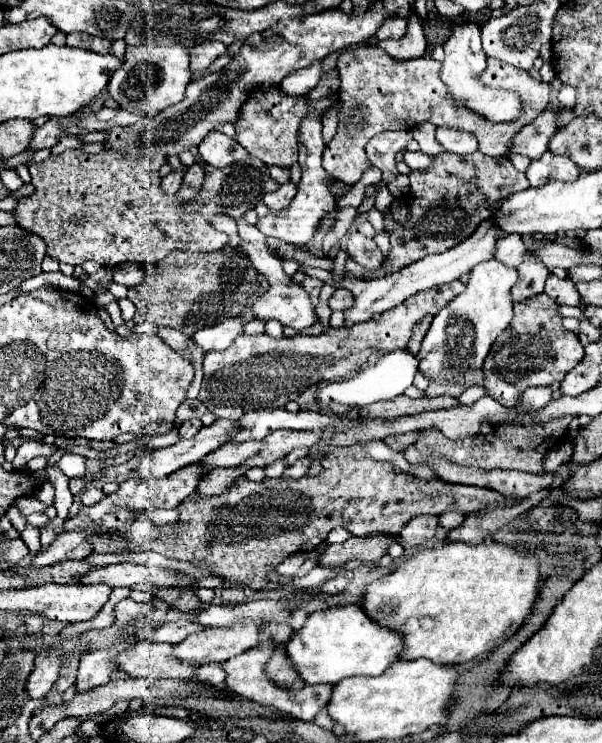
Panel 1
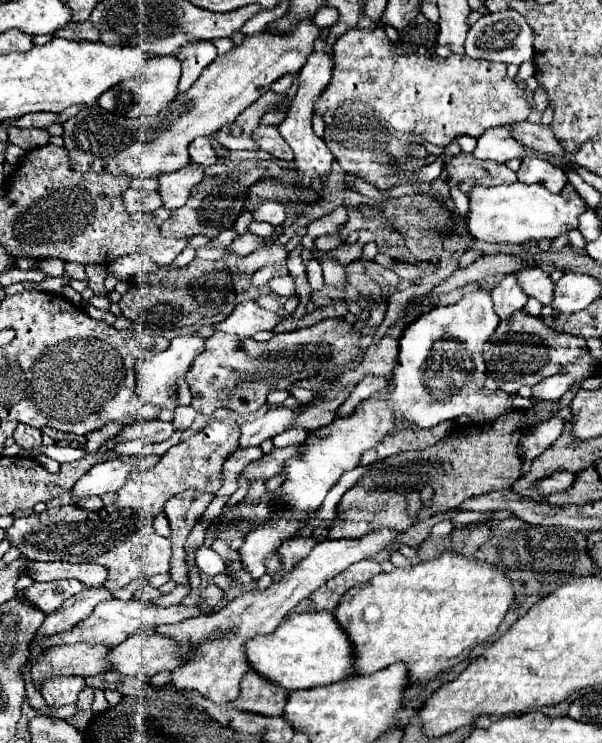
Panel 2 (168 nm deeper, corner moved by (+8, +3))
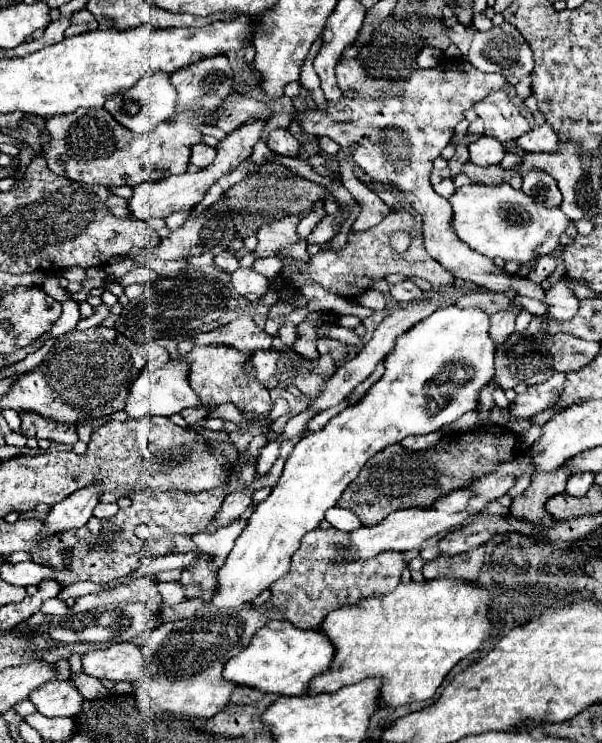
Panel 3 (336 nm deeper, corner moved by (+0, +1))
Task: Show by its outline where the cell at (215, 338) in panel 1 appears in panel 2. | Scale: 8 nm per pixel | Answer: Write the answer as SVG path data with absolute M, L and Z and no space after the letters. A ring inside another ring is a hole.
M186 334L186 336L178 336L174 340L170 340L170 346L152 356L150 360L144 360L136 366L136 396L148 404L160 406L160 408L168 408L174 410L178 406L178 380L190 370L194 358L202 352L204 348L204 338L194 336L194 334Z

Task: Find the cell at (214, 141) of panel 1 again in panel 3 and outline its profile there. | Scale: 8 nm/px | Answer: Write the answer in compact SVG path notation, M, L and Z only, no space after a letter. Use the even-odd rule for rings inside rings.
M196 144L196 146L192 146L190 150L192 150L190 164L198 166L198 168L206 168L206 166L210 166L210 162L214 162L216 150L210 148L208 144Z

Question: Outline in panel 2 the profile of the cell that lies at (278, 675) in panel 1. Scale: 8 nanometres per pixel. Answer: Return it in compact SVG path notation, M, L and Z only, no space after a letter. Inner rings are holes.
M248 672L240 682L240 696L228 706L240 712L252 712L262 716L280 716L286 704L286 690L276 684L258 680L254 672Z

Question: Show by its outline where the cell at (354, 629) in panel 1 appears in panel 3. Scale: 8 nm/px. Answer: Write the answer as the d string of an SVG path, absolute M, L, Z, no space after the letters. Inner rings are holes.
M272 620L270 624L266 624L262 630L258 630L254 634L248 648L244 648L240 654L236 654L234 658L230 658L226 662L222 676L230 682L246 684L246 686L258 688L262 692L276 692L282 696L302 696L308 692L312 678L324 674L324 670L330 670L332 660L334 660L334 644L326 638L326 634L322 634L322 630L318 630L318 628L302 630L288 620Z

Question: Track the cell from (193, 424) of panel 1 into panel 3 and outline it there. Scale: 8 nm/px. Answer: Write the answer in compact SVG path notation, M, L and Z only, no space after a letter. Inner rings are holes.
M186 408L180 412L180 416L188 422L188 426L196 426L198 422L202 422L206 418L208 410L206 408Z

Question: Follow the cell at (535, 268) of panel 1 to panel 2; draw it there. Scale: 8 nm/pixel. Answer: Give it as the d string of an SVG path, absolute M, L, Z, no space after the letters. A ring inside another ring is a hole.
M508 274L492 290L492 300L494 300L494 312L500 316L500 320L510 320L514 312L524 308L528 296L518 288L514 274Z

